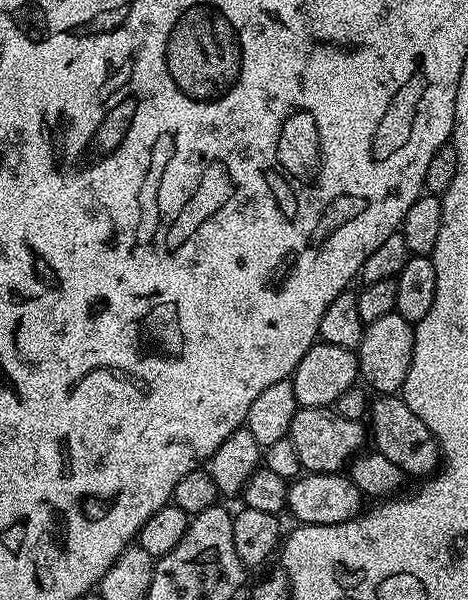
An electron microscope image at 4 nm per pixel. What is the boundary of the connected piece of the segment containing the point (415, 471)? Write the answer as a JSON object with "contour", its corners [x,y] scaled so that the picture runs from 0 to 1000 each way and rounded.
{"contour":[[[808,658],[788,670],[786,722],[795,742],[799,735],[797,747],[803,753],[821,758],[821,765],[838,765],[838,772],[846,772],[846,778],[855,778],[878,797],[917,797],[938,780],[940,750],[934,732],[923,718],[915,718],[906,698],[897,698],[872,680],[857,660]]]}

